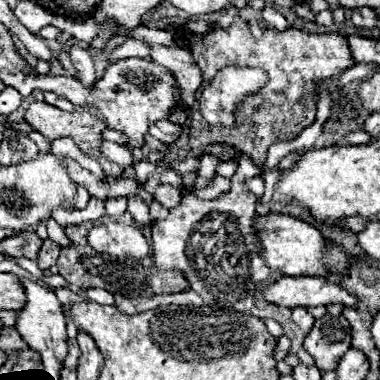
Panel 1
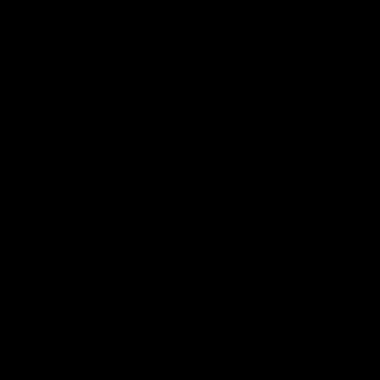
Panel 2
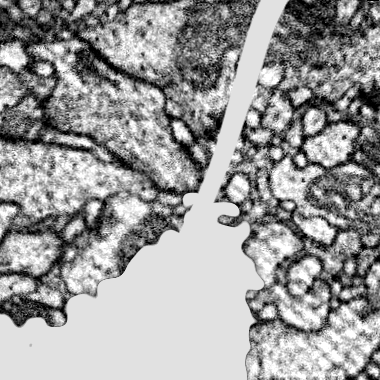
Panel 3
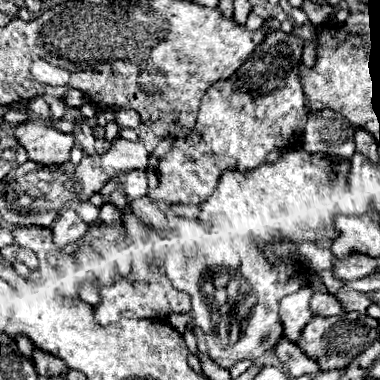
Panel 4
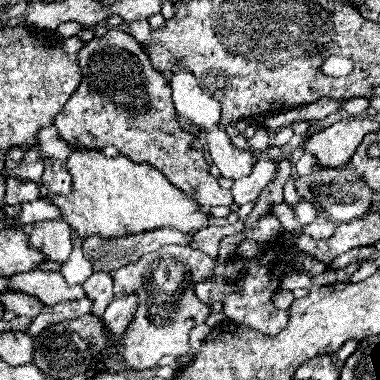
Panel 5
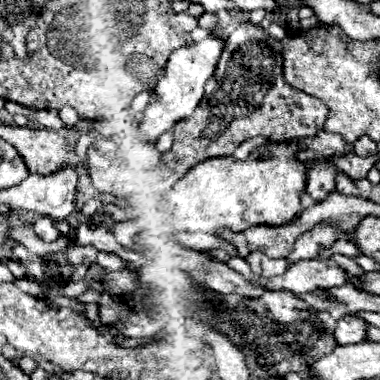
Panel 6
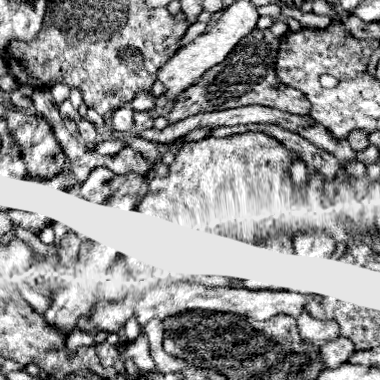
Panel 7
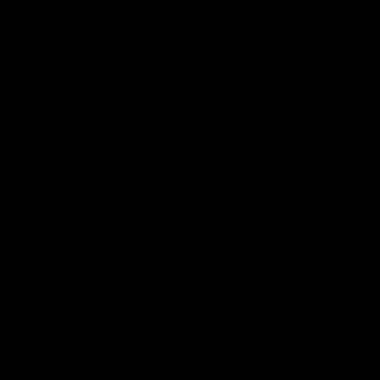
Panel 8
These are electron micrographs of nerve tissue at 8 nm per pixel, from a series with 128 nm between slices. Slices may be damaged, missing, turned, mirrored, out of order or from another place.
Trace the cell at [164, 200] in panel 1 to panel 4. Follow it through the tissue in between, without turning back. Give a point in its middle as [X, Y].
[137, 181]

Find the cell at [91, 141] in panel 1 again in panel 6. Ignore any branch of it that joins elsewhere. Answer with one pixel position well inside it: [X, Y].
[44, 151]

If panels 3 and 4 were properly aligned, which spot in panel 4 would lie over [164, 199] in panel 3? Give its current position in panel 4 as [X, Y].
[206, 205]

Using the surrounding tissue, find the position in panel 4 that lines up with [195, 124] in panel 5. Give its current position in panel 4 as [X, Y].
[170, 125]

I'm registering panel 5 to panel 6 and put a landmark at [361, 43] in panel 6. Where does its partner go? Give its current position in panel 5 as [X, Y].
[9, 54]

